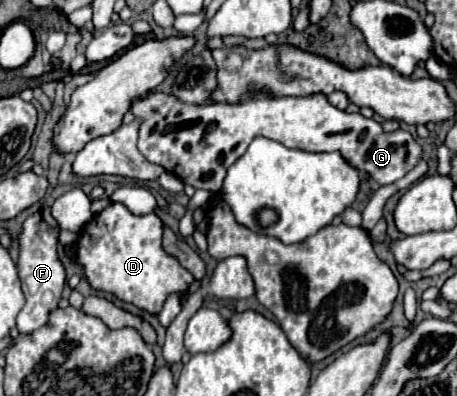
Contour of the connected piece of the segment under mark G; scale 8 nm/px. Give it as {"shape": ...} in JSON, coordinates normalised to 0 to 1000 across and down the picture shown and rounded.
{"shape":[[[326,237],[309,253],[295,253],[287,268],[287,283],[309,308],[304,328],[304,384],[335,414],[357,419],[365,434],[396,449],[405,465],[422,475],[444,475],[457,485],[479,485],[497,424],[536,389],[540,369],[554,348],[580,343],[593,354],[615,359],[628,374],[650,374],[667,384],[742,384],[755,409],[786,429],[790,439],[803,439],[807,455],[821,470],[847,470],[864,455],[882,449],[891,434],[899,434],[912,409],[921,404],[921,369],[908,359],[908,348],[886,328],[842,333],[834,308],[816,298],[799,298],[786,283],[768,288],[755,278],[733,273],[711,237],[681,237],[681,242],[619,242],[619,247],[554,247],[532,263],[409,263],[392,258],[374,237]]]}

